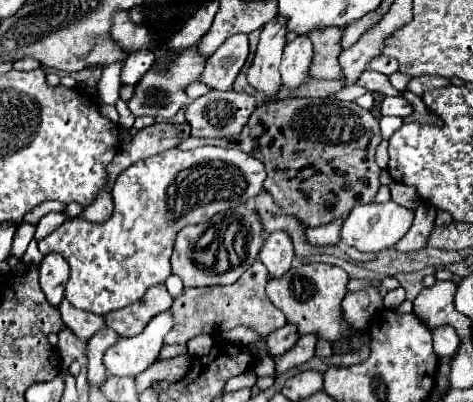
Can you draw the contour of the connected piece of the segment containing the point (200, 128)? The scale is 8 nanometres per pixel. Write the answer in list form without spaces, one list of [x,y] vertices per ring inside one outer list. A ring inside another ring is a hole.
[[[233,89],[231,91],[209,91],[207,95],[187,105],[185,119],[191,125],[191,137],[221,139],[221,137],[239,135],[239,131],[245,127],[253,111],[255,111],[255,97],[247,93],[235,93]]]

